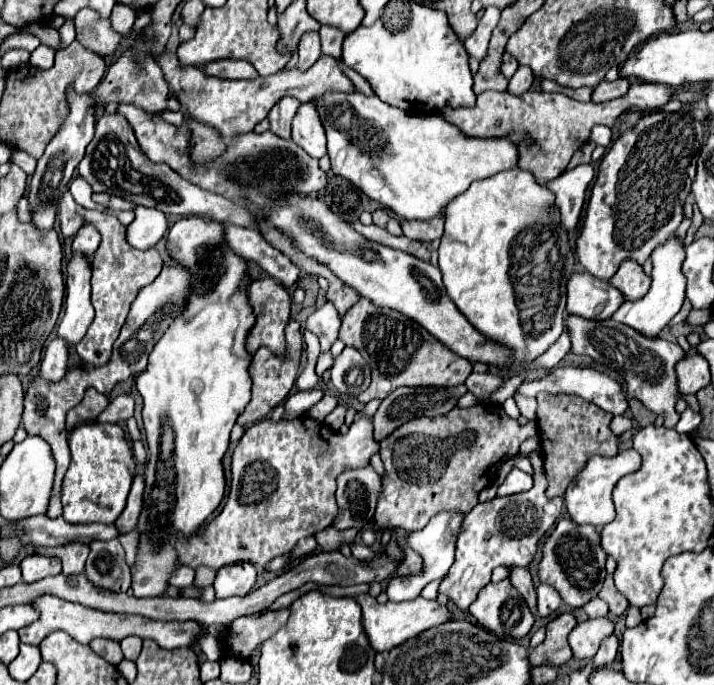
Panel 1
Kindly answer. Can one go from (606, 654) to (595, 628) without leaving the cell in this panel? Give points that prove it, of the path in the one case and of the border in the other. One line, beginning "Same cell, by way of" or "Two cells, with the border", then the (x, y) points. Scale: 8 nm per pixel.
Two cells, with the border (592, 663), (593, 657), (597, 654), (600, 644), (603, 641), (605, 641), (607, 637), (610, 637), (613, 634)

